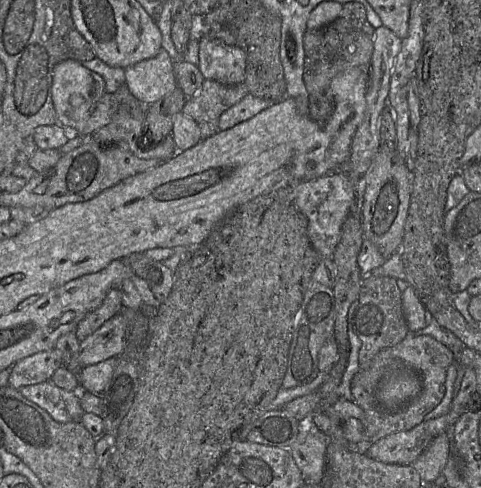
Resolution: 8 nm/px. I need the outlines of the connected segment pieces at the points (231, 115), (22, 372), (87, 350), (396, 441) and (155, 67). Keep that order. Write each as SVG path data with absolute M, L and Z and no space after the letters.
M248 93L218 118L217 128L219 131L231 129L237 124L253 118L274 104L276 102L264 100Z
M53 348L27 356L11 368L7 385L20 389L23 386L50 380L54 372L62 366L62 355Z
M122 312L104 322L80 342L78 361L81 367L97 364L124 353L126 321Z
M449 411L447 415L426 420L412 429L390 433L375 441L368 449L366 455L385 464L412 464L426 449L430 442L438 435L444 433L450 425Z
M163 48L155 57L127 67L125 74L125 85L145 106L162 99L178 86L174 60Z

